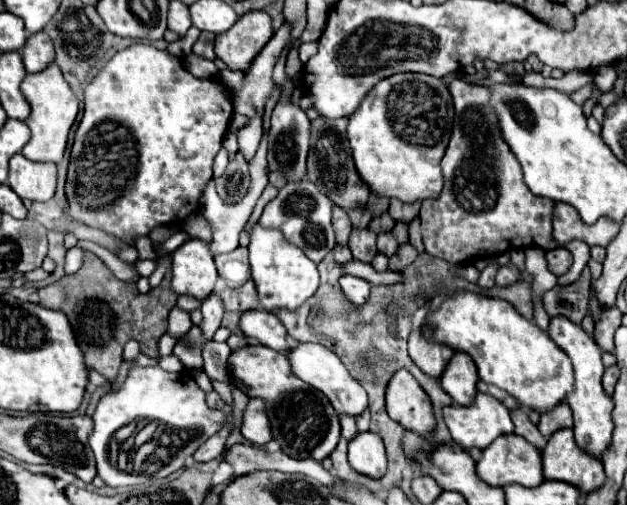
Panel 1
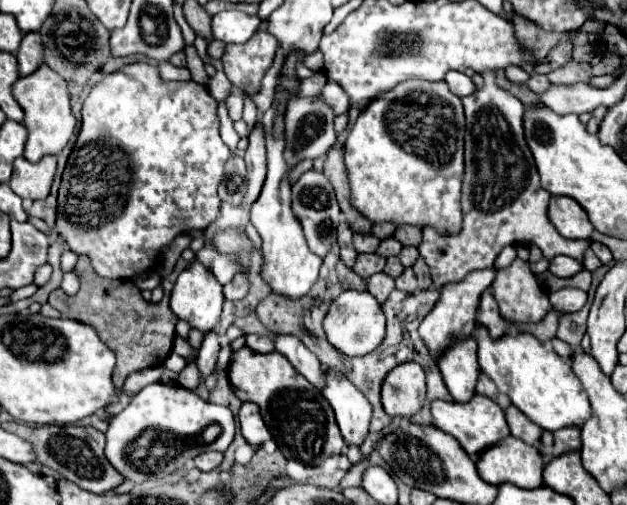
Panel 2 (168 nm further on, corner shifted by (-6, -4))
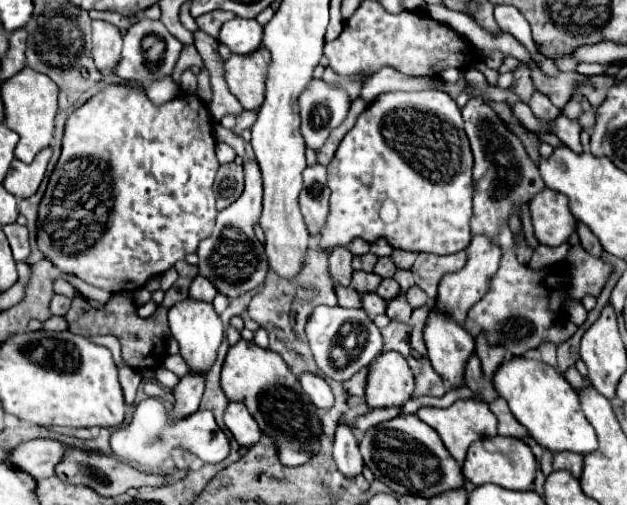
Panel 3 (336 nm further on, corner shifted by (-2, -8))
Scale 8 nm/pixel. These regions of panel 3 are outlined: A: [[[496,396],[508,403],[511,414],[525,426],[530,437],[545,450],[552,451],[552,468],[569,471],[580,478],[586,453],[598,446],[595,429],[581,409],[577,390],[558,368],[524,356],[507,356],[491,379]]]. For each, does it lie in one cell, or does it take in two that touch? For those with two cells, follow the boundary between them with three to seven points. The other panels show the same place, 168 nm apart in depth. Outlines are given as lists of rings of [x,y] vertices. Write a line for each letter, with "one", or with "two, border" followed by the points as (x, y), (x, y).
A: two, border (553, 454), (559, 450), (572, 450), (583, 456)

